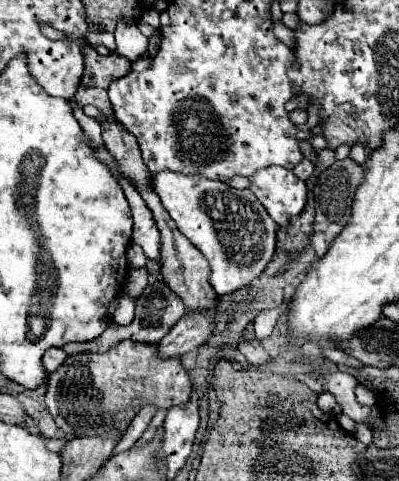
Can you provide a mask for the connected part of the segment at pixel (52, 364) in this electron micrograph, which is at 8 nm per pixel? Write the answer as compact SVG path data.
M48 349L48 353L44 355L44 367L46 367L46 371L48 373L52 373L52 371L56 371L64 361L66 361L66 353L62 351L62 349Z

